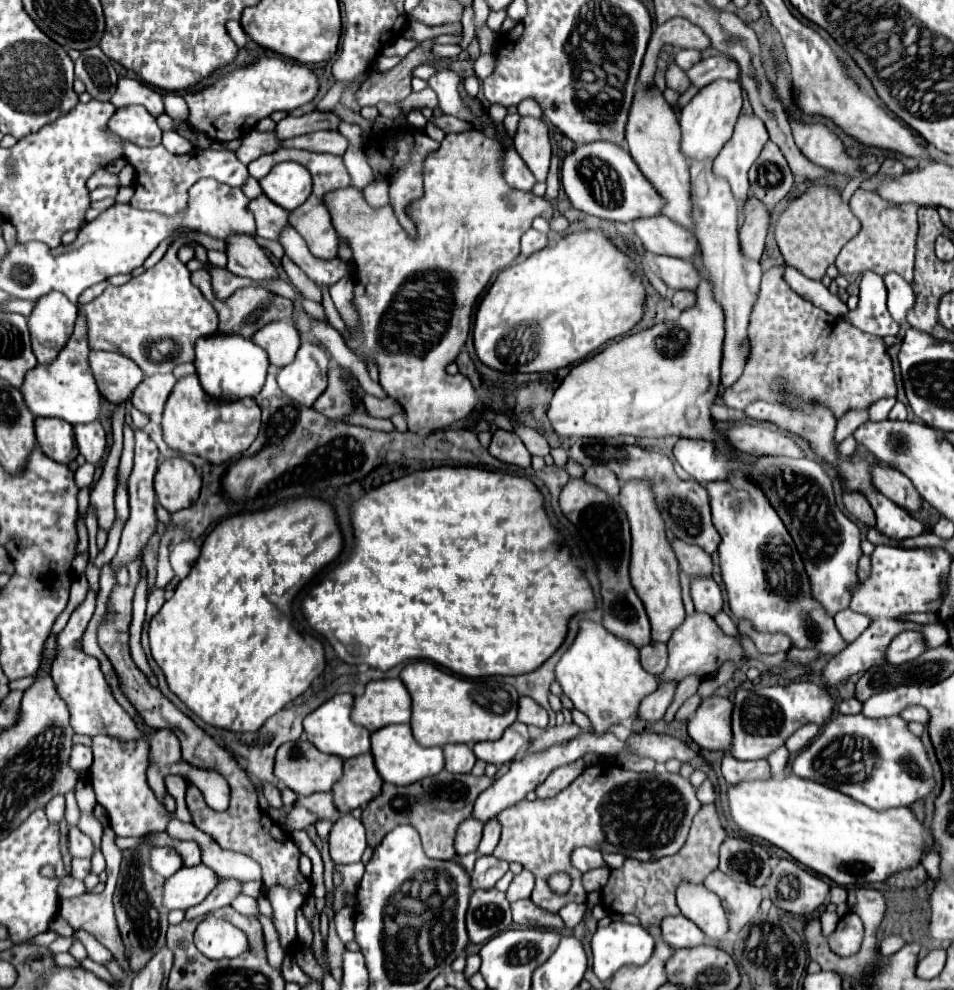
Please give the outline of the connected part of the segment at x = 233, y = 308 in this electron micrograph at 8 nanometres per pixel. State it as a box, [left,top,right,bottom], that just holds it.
[192,269,292,339]

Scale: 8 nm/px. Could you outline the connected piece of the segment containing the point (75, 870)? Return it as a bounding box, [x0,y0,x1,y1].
[72,859,90,879]

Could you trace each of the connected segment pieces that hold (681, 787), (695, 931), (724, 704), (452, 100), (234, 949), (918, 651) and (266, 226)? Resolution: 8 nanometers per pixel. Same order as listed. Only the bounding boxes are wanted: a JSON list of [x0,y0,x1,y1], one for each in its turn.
[[494,763,700,913],[660,915,704,947],[688,697,732,751],[428,69,472,123],[194,919,248,959],[886,631,928,665],[248,195,290,241]]

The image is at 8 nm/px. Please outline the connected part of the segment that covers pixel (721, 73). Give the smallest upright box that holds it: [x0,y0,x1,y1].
[688,55,740,89]

